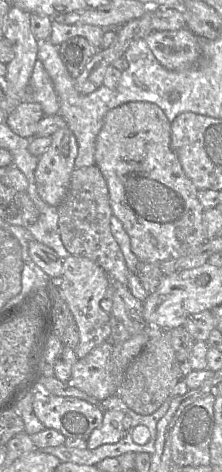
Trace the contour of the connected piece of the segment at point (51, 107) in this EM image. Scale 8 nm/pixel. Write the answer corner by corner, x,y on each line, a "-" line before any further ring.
39,60
35,61
29,79
27,98
39,103
45,116
59,113
58,96
48,73

